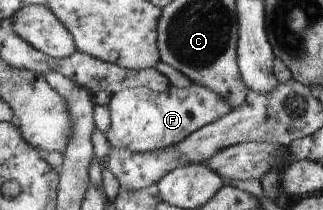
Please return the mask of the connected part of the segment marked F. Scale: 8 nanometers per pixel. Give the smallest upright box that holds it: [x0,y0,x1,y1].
[104,83,232,153]

